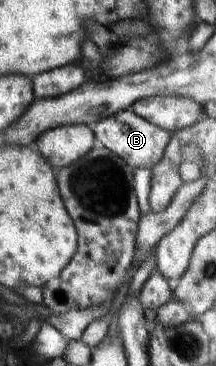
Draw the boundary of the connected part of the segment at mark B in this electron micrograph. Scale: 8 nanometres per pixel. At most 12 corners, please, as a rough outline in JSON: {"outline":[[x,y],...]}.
{"outline":[[130,109],[89,128],[132,169],[152,169],[173,134]]}

